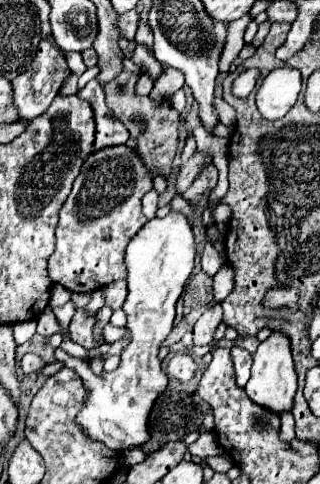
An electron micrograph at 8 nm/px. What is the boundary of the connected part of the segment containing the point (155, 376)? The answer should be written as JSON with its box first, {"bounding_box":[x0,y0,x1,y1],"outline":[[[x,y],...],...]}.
{"bounding_box":[55,213,195,451],"outline":[[[169,213],[165,219],[155,217],[147,221],[127,245],[125,263],[129,269],[129,295],[123,303],[123,311],[127,313],[131,337],[119,355],[119,367],[111,373],[95,375],[85,361],[63,353],[60,347],[55,349],[55,357],[77,371],[87,389],[83,409],[77,413],[75,423],[89,441],[103,443],[113,451],[127,451],[149,441],[147,423],[151,407],[169,385],[169,377],[161,369],[159,347],[173,329],[175,303],[195,267],[195,237],[189,221],[181,213]]]}

